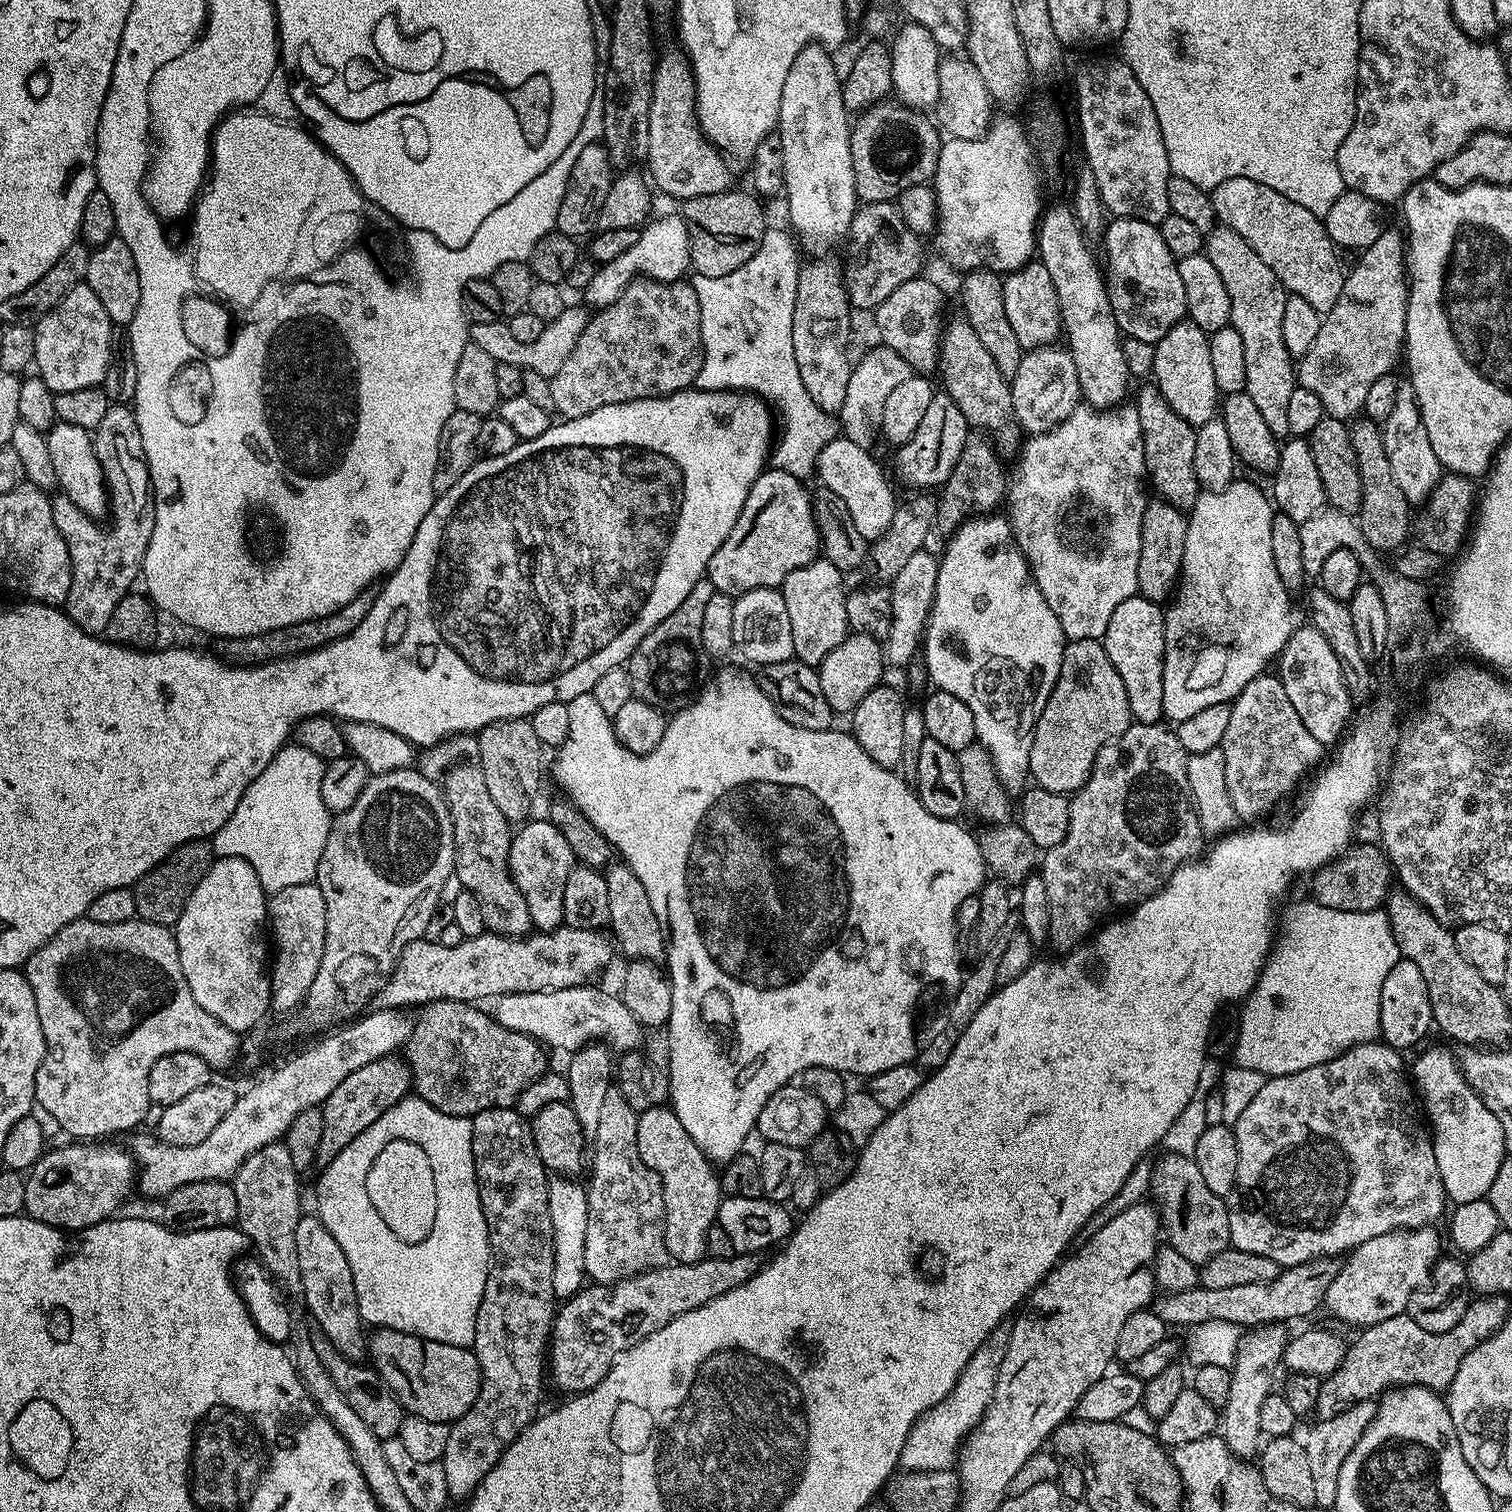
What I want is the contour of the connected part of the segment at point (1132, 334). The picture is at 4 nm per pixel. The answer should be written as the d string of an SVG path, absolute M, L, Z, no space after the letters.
M1117 216L1107 221L1102 245L1102 268L1110 294L1110 306L1121 333L1127 338L1156 345L1175 324L1185 319L1186 290L1178 275L1176 256L1162 242L1159 227L1138 218Z

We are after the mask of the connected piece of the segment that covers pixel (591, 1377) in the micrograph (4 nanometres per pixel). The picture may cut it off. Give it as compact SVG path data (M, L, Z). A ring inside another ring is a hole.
M742 1252L731 1258L705 1258L697 1264L678 1264L669 1262L662 1268L651 1268L637 1276L619 1280L617 1284L589 1283L580 1289L571 1300L561 1303L552 1322L550 1337L550 1380L553 1380L564 1394L588 1392L610 1370L610 1366L626 1350L630 1350L638 1342L642 1342L654 1330L662 1330L674 1318L686 1314L690 1310L698 1310L698 1306L706 1306L714 1298L742 1286L762 1266L761 1257L754 1252Z

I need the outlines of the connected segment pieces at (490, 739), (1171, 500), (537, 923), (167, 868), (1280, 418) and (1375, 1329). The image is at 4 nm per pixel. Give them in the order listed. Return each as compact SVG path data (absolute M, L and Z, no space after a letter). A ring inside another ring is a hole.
M531 719L499 720L481 728L478 739L482 754L482 774L486 774L486 786L490 790L490 798L494 798L498 810L502 810L502 814L509 822L527 821L530 816L528 811L531 810L532 803L535 802L536 795L540 792L540 752L542 753L542 745L538 734L534 734Z
M1145 383L1145 388L1137 394L1134 406L1142 422L1144 457L1146 458L1146 480L1156 491L1155 495L1170 506L1181 510L1191 510L1201 494L1201 486L1194 474L1194 442L1196 429L1188 424L1166 402L1155 383Z
M547 818L529 819L515 829L510 846L508 869L512 871L518 890L522 890L522 898L526 898L526 906L530 906L530 918L533 929L552 932L564 924L562 914L562 893L566 887L566 874L574 867L574 857L566 838Z
M191 840L181 848L176 848L134 886L137 917L146 922L175 926L178 918L182 918L182 910L186 910L190 894L194 894L194 886L202 882L206 870L210 870L213 859L212 845L208 840Z
M1223 226L1213 228L1207 233L1203 255L1208 256L1210 262L1214 262L1218 274L1222 274L1226 294L1230 294L1230 318L1232 319L1230 327L1238 330L1239 336L1242 337L1242 350L1246 353L1244 391L1250 394L1251 400L1258 406L1266 426L1270 426L1270 434L1278 438L1287 437L1290 433L1290 394L1294 394L1298 386L1298 372L1294 367L1294 357L1286 350L1286 341L1282 338L1282 314L1286 311L1289 293L1285 292L1274 270L1270 270L1270 266L1266 266L1266 262L1262 262L1262 258L1258 258L1254 250L1250 250L1250 242L1246 242L1246 238L1242 238L1242 234L1234 230Z
M1506 1296L1473 1299L1466 1314L1462 1314L1458 1326L1450 1326L1450 1330L1445 1332L1422 1330L1422 1326L1418 1326L1418 1322L1406 1314L1386 1318L1386 1322L1378 1322L1363 1329L1359 1333L1360 1337L1345 1347L1344 1361L1338 1370L1321 1379L1315 1419L1334 1418L1334 1414L1342 1414L1342 1410L1358 1402L1376 1400L1393 1388L1409 1384L1443 1393L1454 1382L1454 1374L1458 1374L1462 1358L1466 1358L1474 1346L1486 1342L1486 1338L1493 1336L1509 1319L1508 1303L1510 1300Z

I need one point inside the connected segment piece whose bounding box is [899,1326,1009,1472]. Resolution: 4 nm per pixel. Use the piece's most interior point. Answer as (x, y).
(934, 1441)

